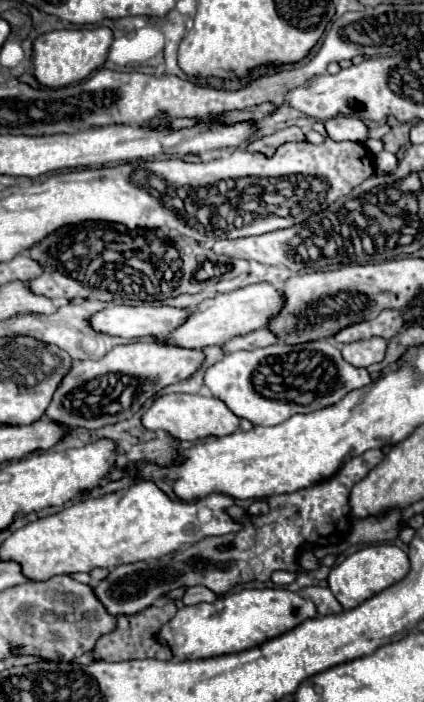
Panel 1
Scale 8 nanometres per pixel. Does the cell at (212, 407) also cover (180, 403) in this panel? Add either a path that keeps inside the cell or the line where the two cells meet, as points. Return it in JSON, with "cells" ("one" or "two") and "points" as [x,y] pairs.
{"cells":"one","points":[[195,405]]}

